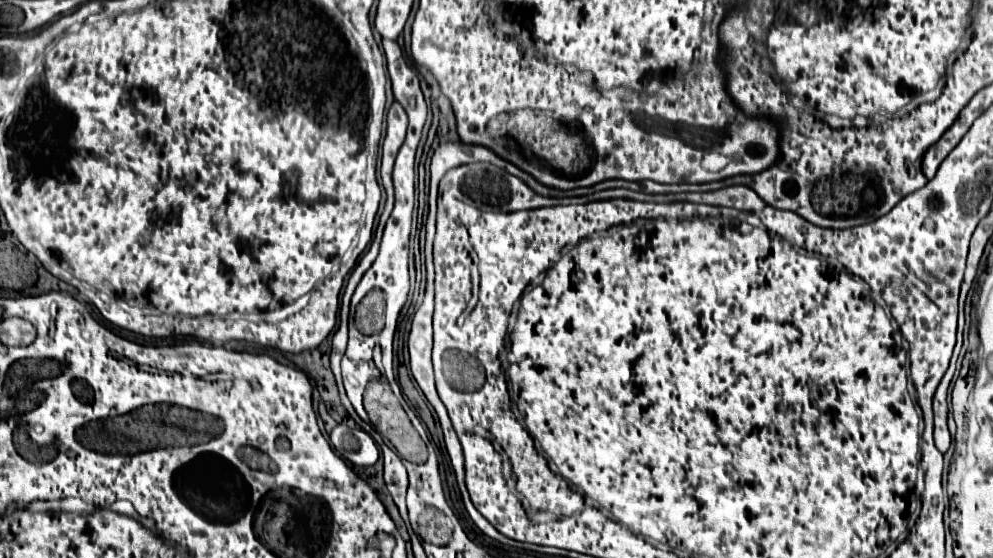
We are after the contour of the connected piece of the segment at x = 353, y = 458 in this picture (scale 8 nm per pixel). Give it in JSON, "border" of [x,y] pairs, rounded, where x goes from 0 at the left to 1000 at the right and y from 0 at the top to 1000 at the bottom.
{"border":[[[341,760],[333,774],[333,796],[343,821],[358,835],[376,835],[382,821],[382,806],[376,785],[362,767],[353,771],[347,760]]]}

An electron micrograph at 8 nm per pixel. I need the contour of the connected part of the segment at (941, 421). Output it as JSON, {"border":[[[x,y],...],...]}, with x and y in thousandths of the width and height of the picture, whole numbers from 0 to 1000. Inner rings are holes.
{"border":[[[944,749],[942,756],[942,799],[946,810],[954,810],[956,806],[956,771],[954,771],[954,749]]]}

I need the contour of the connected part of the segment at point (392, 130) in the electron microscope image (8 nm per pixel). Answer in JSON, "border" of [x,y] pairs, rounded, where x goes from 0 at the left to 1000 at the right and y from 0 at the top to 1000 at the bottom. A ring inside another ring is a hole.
{"border":[[[396,183],[390,201],[390,240],[384,265],[384,323],[390,344],[390,366],[394,366],[396,358],[394,308],[396,308],[398,280],[408,251],[408,233],[410,233],[410,204],[402,183]]]}

